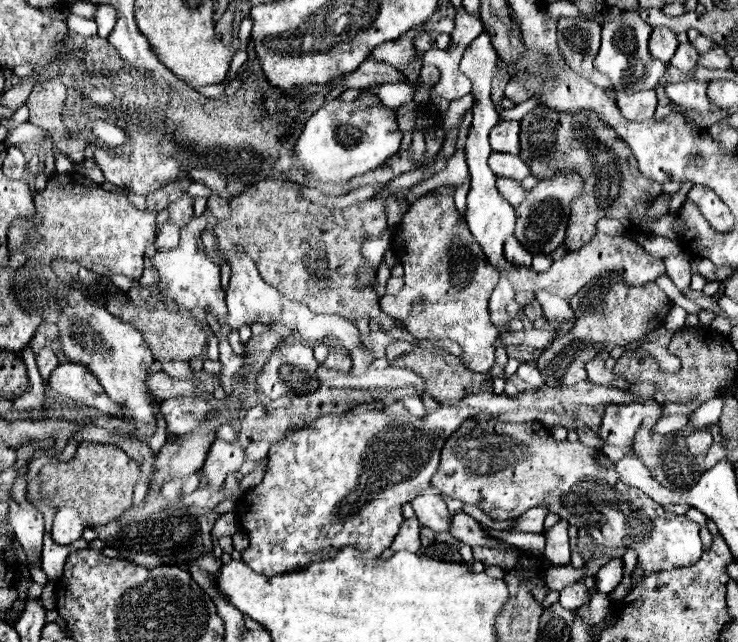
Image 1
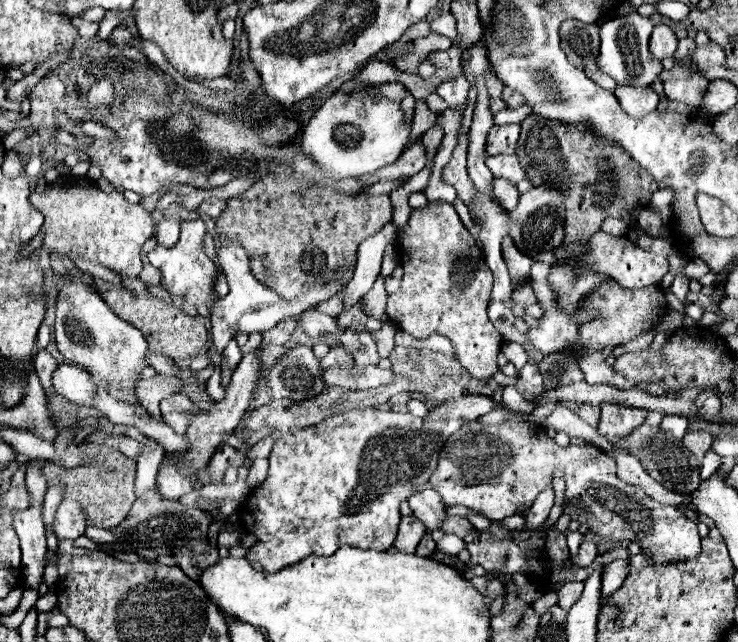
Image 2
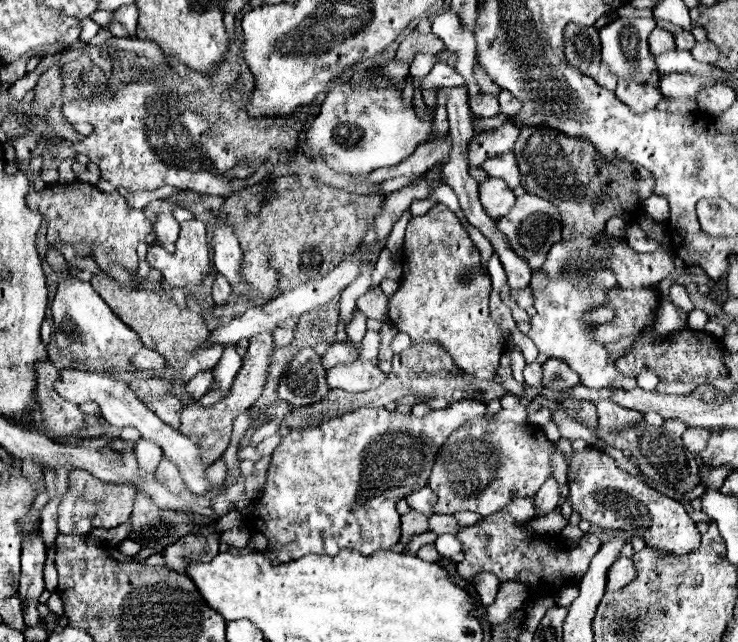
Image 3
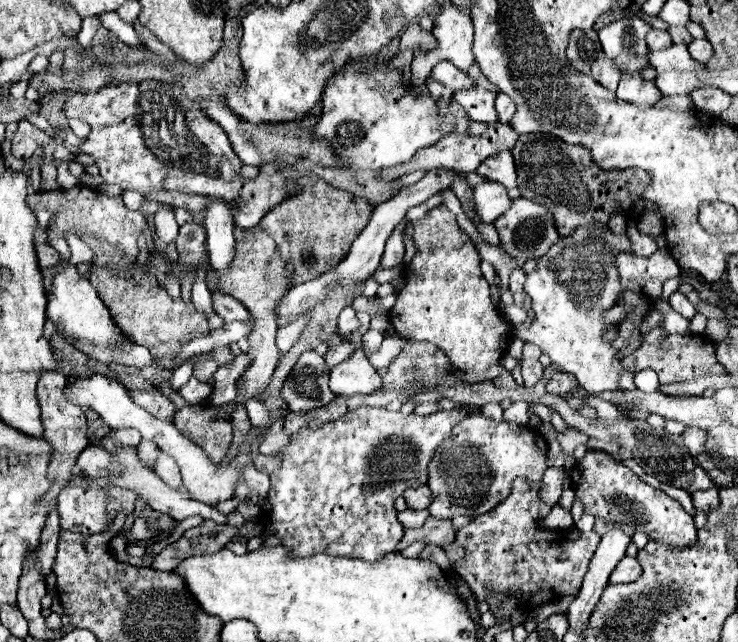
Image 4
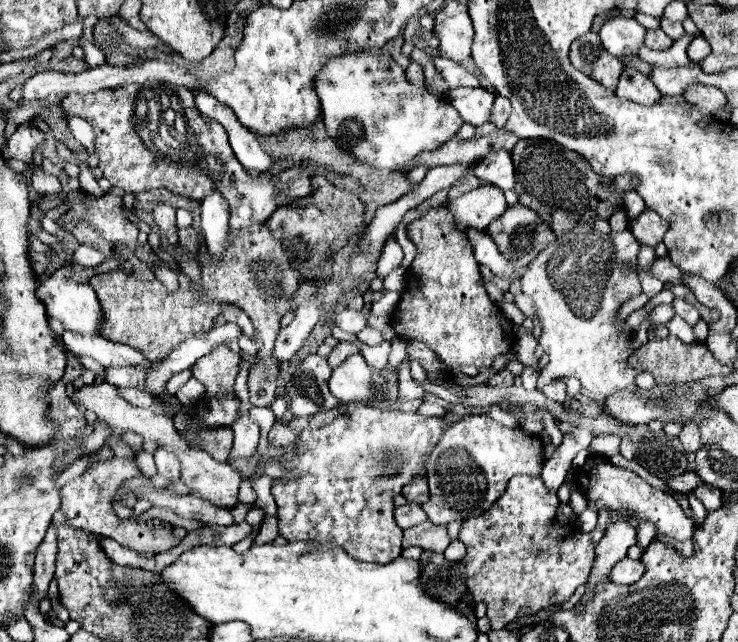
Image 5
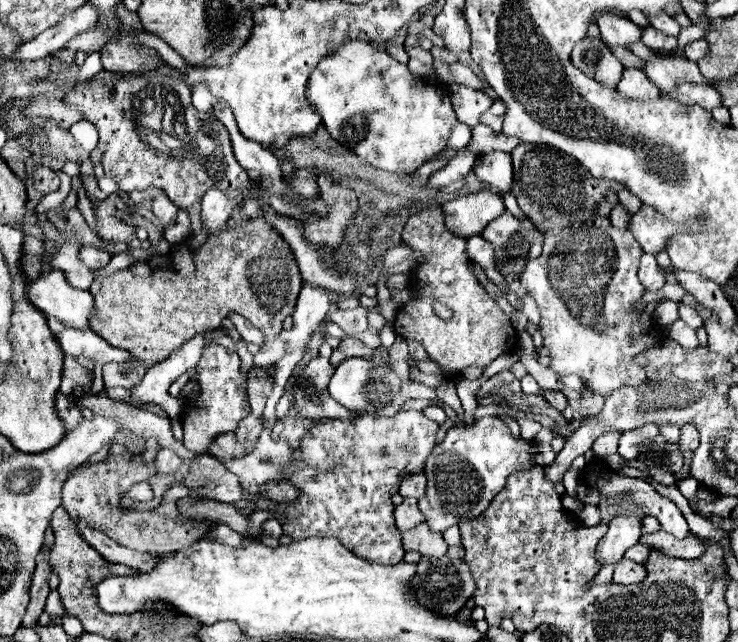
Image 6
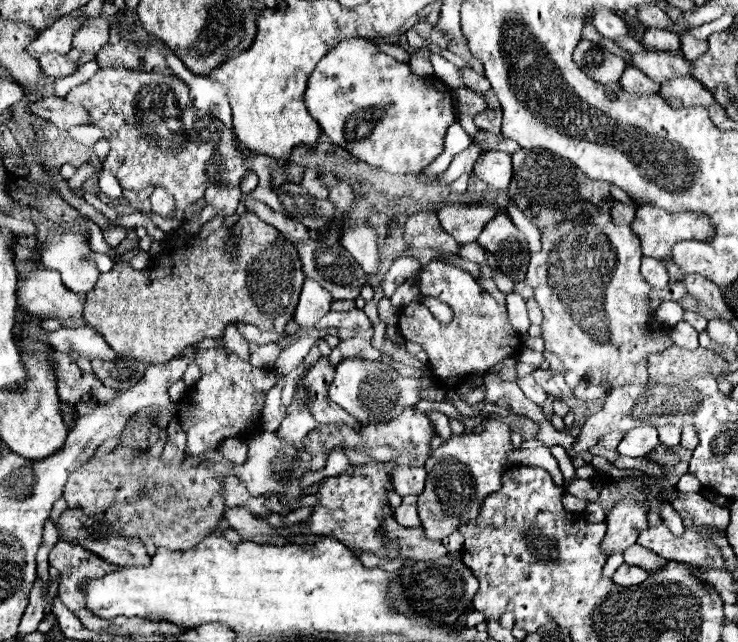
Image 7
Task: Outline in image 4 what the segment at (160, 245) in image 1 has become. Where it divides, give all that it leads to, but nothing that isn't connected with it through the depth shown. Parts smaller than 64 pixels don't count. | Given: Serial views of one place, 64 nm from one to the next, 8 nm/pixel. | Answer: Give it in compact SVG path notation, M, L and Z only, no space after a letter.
M160 208L156 214L154 214L154 226L156 226L156 234L162 242L174 242L176 240L176 234L178 234L178 224L176 224L176 218L174 218L174 212L172 208Z

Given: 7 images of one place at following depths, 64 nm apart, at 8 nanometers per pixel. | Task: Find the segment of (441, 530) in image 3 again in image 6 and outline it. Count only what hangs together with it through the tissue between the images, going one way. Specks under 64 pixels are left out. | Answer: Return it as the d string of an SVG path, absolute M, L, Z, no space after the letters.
M418 524L412 530L404 530L402 546L406 552L416 550L420 556L428 556L428 558L442 558L448 550L444 538L434 536L434 532L430 532L426 524Z

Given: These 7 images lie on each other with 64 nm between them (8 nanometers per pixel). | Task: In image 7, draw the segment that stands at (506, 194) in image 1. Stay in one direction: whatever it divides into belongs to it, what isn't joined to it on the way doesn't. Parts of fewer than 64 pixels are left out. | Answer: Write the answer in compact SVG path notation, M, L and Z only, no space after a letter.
M488 202L472 204L472 206L446 206L438 212L442 228L460 244L476 242L482 228L496 216L496 206Z

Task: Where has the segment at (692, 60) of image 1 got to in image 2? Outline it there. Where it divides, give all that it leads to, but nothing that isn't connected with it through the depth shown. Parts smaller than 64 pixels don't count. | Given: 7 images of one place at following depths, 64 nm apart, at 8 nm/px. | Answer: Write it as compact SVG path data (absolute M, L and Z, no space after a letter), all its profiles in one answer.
M682 38L680 42L678 42L678 50L676 50L676 58L690 58L692 54L694 54L694 48L696 48L696 44L694 44L694 40L692 38Z

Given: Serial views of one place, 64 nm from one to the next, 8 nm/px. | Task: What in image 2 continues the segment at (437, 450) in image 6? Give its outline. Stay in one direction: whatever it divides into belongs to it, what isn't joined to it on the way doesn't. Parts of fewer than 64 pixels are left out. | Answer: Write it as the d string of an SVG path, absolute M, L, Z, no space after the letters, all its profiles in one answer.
M466 422L458 432L454 432L446 444L440 450L438 466L434 474L430 476L430 486L442 496L442 504L448 506L466 506L480 514L484 514L490 520L504 520L506 516L514 516L520 504L532 504L536 496L546 488L546 484L552 484L552 472L556 468L564 470L566 480L566 504L564 512L568 512L574 520L580 524L586 524L594 534L604 536L612 542L638 542L642 546L642 552L650 556L654 564L666 564L666 562L678 562L698 556L700 552L700 536L696 522L686 518L678 506L668 506L662 502L652 500L642 488L634 486L626 488L628 484L618 478L614 460L604 454L596 446L558 446L552 438L546 436L544 426L532 424L532 422L504 422L504 424L484 424L484 422Z

